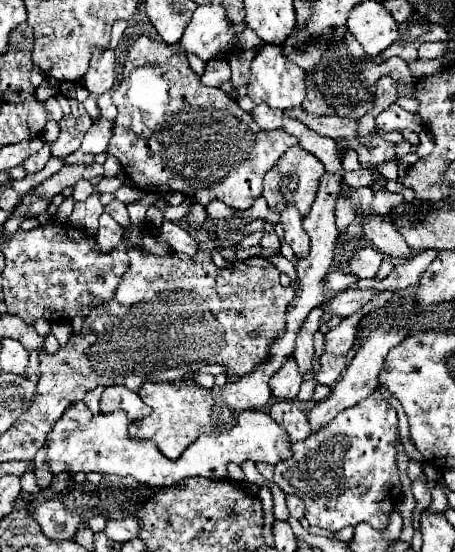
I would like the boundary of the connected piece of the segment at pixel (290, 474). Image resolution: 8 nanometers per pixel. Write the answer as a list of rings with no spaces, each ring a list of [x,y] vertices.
[[[376,390],[366,400],[340,412],[320,432],[310,434],[306,440],[292,446],[294,456],[276,464],[274,482],[286,492],[296,494],[306,504],[306,520],[310,526],[338,532],[344,526],[356,526],[360,522],[372,524],[376,530],[386,528],[388,514],[394,510],[394,500],[400,494],[400,474],[396,468],[396,440],[398,440],[398,418],[396,410]]]

